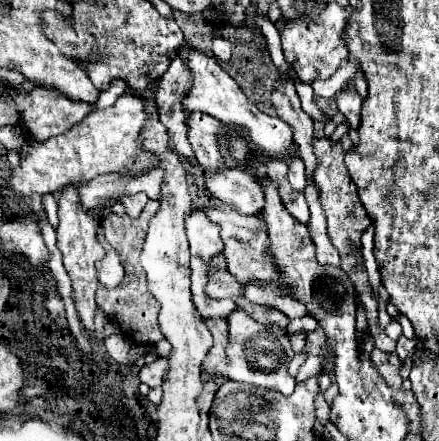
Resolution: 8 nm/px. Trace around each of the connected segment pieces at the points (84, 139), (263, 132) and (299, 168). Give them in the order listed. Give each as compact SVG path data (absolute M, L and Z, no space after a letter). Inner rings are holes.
M122 94L114 106L106 110L92 110L82 122L74 124L68 132L48 138L44 142L28 142L22 146L22 164L10 178L10 188L28 198L32 192L56 194L68 184L84 184L100 174L110 172L138 172L156 166L150 152L138 150L140 134L146 126L146 104L138 96Z
M180 50L180 56L184 56L184 62L188 64L188 68L192 68L192 72L196 76L196 80L192 84L192 92L188 92L188 98L182 100L184 110L208 112L210 116L218 118L220 122L224 122L228 126L230 124L242 126L248 130L248 136L256 148L264 150L266 154L270 154L276 160L284 160L286 164L292 162L292 158L296 156L296 144L294 144L294 132L292 132L290 124L258 110L258 106L242 92L238 82L228 72L222 70L222 66L218 64L216 58L206 56L198 50L190 50L188 54L184 50Z
M300 156L290 164L290 170L288 170L288 180L292 184L294 190L302 192L306 188L306 174L304 174L304 164L300 160Z

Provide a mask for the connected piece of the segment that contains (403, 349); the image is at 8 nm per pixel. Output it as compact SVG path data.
M400 336L400 338L398 338L398 346L396 346L396 354L398 354L402 360L406 360L406 356L414 350L414 346L416 346L414 340L410 340L410 338L406 338L406 336Z

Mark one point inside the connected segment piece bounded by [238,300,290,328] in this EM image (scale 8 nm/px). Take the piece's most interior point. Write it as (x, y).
(266, 314)

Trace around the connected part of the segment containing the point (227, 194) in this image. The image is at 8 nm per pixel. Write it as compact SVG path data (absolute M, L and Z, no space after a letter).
M238 168L212 172L206 176L206 186L222 202L236 206L240 214L258 216L264 208L264 186L252 172Z

